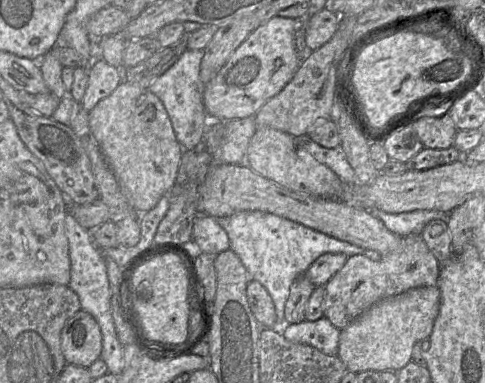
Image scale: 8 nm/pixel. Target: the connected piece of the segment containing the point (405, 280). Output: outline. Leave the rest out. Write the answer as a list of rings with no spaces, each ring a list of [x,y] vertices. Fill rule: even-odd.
[[[421,234],[402,237],[397,250],[376,261],[360,254],[348,256],[344,266],[324,285],[323,315],[334,327],[342,330],[382,299],[413,288],[436,286],[439,270],[440,263]]]

